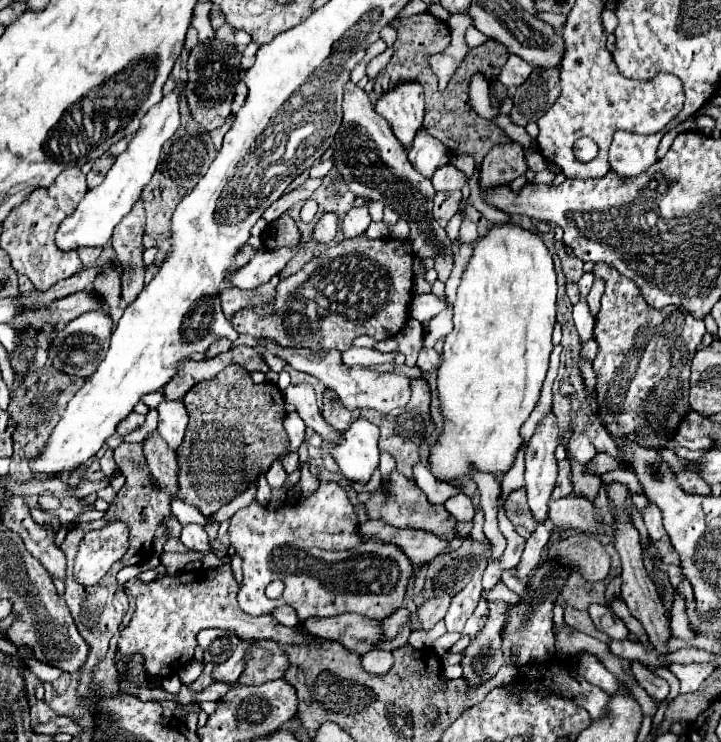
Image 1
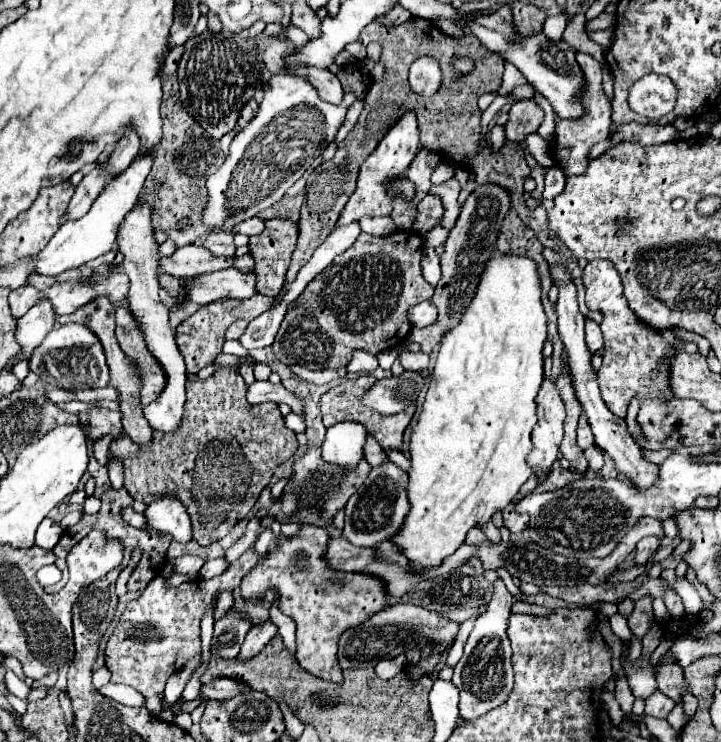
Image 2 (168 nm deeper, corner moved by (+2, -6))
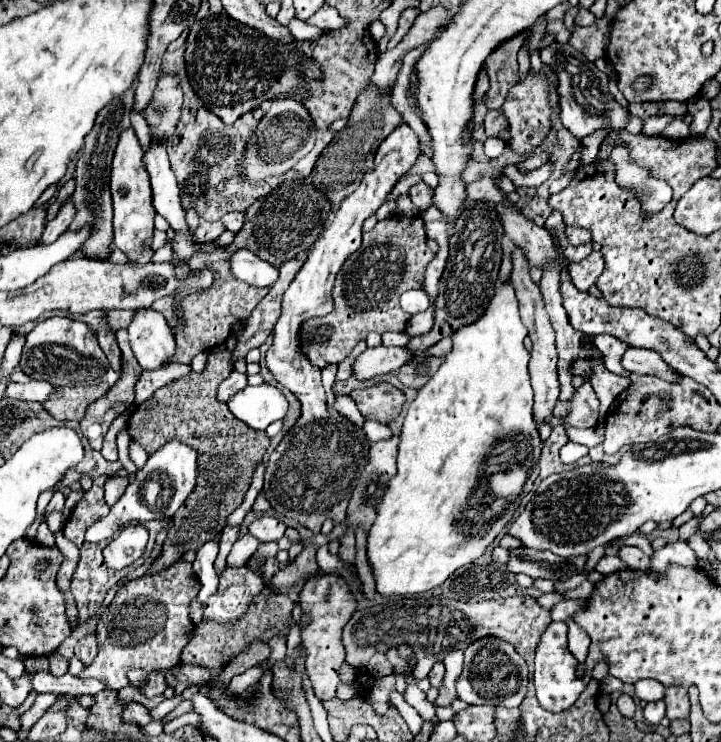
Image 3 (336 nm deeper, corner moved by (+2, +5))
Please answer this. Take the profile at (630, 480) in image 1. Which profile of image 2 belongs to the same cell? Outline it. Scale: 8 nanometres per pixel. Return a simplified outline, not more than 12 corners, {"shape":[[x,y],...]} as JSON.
{"shape":[[597,446],[584,451],[588,466],[601,469],[604,457]]}

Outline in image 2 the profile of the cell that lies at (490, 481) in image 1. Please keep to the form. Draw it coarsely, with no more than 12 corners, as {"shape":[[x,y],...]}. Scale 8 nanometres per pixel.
{"shape":[[496,579],[452,683],[478,719],[514,687],[506,623],[514,597]]}

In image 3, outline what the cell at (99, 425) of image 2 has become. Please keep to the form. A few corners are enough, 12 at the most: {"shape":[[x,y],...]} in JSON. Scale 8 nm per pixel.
{"shape":[[58,386],[42,406],[56,420],[78,420],[108,386]]}

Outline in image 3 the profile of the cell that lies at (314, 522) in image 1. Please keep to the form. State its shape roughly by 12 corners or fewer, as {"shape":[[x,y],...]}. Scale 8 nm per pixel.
{"shape":[[344,578],[306,582],[300,606],[306,674],[320,702],[334,698],[342,630],[356,610]]}

